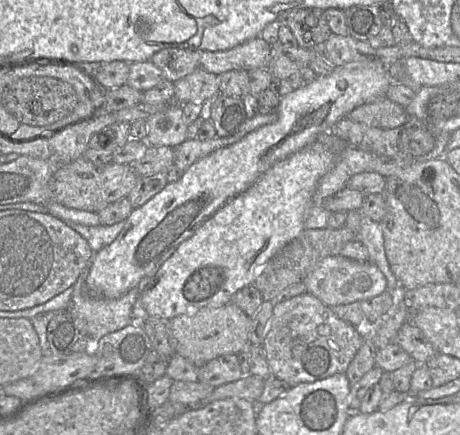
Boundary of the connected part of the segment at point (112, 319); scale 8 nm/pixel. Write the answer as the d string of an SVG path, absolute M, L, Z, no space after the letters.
M86 270L73 285L71 301L66 308L73 317L82 318L86 323L86 335L94 339L101 339L105 335L120 330L134 323L132 309L140 292L134 288L116 299L109 299L91 294L85 285Z

